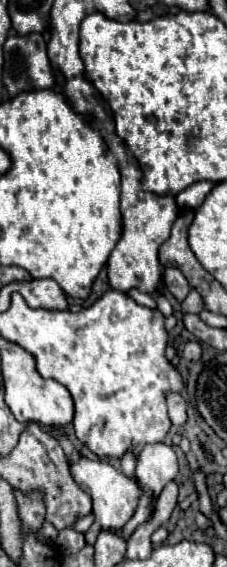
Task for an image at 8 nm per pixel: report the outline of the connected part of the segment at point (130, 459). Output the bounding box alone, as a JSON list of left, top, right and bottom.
[122,449,136,479]

